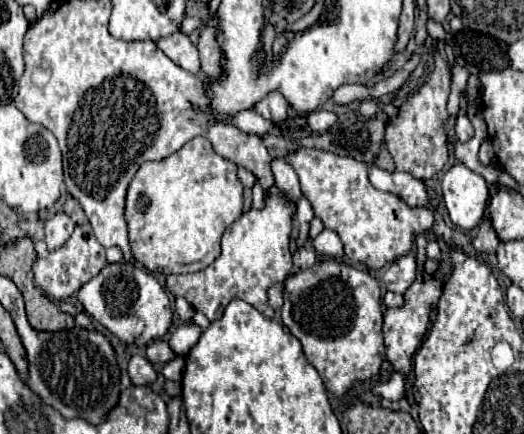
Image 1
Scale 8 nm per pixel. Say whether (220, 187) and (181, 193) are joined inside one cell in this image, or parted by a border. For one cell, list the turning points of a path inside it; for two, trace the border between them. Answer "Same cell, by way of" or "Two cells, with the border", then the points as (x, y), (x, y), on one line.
Same cell, by way of (215, 197)

